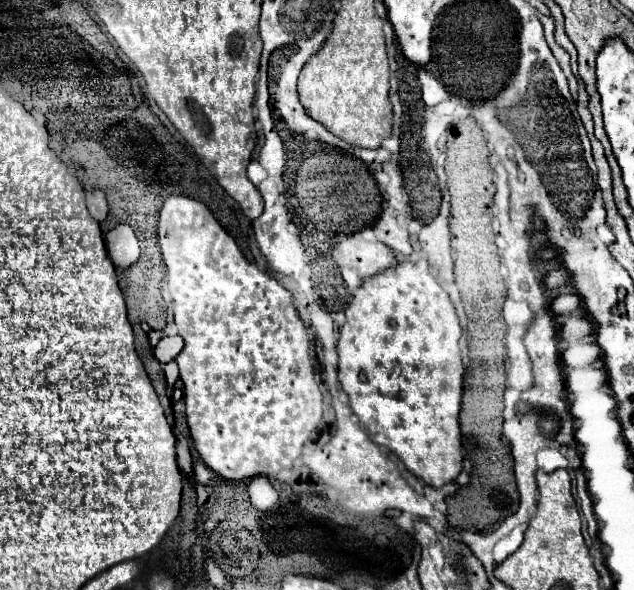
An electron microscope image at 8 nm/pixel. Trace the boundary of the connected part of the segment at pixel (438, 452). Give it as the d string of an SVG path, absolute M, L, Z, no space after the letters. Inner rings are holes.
M418 260L416 264L404 262L394 270L384 270L364 280L362 288L354 292L346 308L346 322L340 328L338 378L348 394L352 412L360 418L372 442L396 454L414 476L422 478L432 488L454 482L462 470L464 456L458 414L466 366L458 348L460 338L462 326L454 304L430 274L426 260ZM360 372L368 376L368 382L360 382Z

